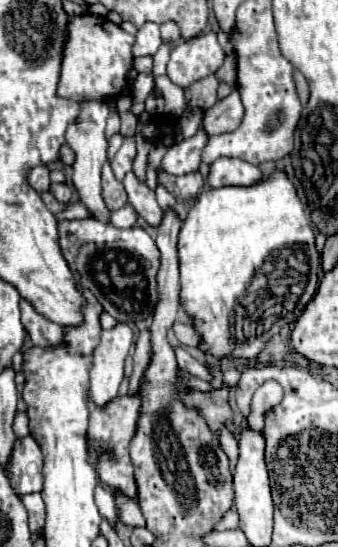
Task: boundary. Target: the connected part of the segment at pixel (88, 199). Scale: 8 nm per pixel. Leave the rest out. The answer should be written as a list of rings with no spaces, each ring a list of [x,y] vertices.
[[[80,102],[80,120],[78,124],[72,124],[66,132],[66,140],[68,146],[76,152],[76,162],[74,162],[74,176],[72,182],[76,186],[76,190],[80,192],[80,200],[86,204],[86,208],[92,212],[94,218],[108,222],[110,220],[110,212],[106,210],[106,204],[100,196],[100,170],[102,164],[106,162],[106,138],[104,138],[104,128],[106,128],[106,120],[112,112],[116,112],[114,106],[108,106],[104,102]]]

